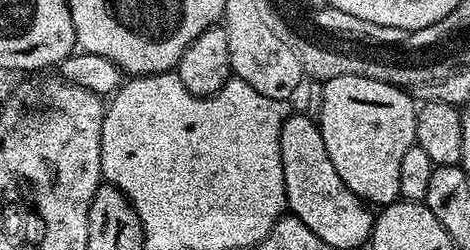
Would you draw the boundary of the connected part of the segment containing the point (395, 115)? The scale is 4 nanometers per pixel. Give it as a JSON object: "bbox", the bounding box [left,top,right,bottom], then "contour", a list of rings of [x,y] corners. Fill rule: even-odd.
{"bbox":[316,74,418,206],"contour":[[[354,74],[328,79],[321,89],[322,106],[316,112],[316,120],[336,175],[371,206],[391,205],[399,200],[400,163],[408,147],[415,144],[418,118],[415,98],[407,90]]]}

